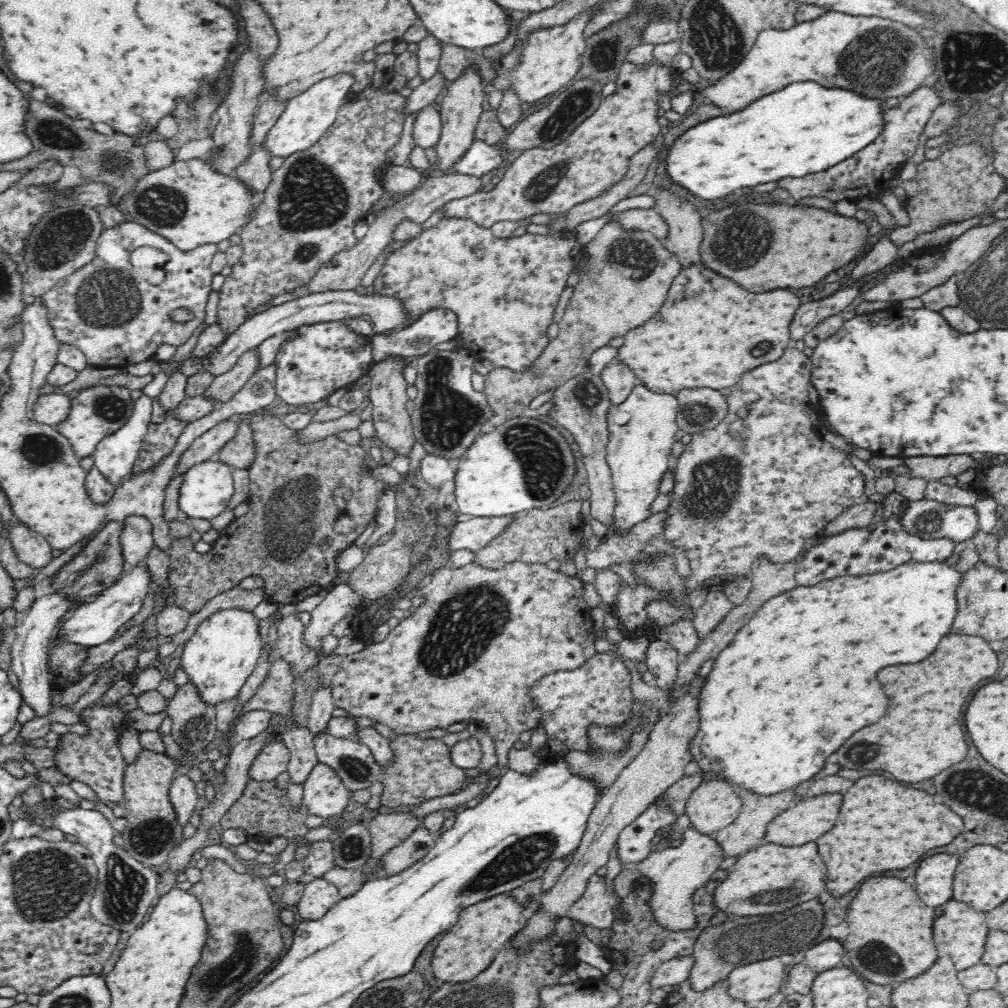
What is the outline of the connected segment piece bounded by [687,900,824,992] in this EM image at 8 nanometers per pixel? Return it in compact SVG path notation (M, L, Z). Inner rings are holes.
M808 900L779 913L734 917L719 925L707 926L695 943L692 954L695 964L687 980L692 983L694 991L702 992L726 979L735 968L798 952L806 944L811 944L822 926L824 906L818 900Z

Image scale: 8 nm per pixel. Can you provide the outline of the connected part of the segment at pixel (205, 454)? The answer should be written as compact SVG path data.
M226 419L196 438L192 442L192 446L180 458L177 474L173 478L186 474L196 464L202 464L202 462L214 459L218 451L222 450L226 443L236 434L238 426L239 423L234 422L234 420Z

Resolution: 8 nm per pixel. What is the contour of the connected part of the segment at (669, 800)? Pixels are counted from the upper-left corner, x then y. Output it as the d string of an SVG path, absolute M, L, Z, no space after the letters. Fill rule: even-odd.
M700 770L693 775L683 776L678 782L670 786L668 790L664 790L654 800L654 803L658 807L670 807L676 816L685 814L688 797L705 778L706 774Z

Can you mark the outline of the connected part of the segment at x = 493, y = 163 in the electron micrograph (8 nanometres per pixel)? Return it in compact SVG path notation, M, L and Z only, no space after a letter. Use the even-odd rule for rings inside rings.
M475 138L471 147L455 162L453 168L460 173L483 178L487 172L498 168L503 161L502 157L493 145Z

